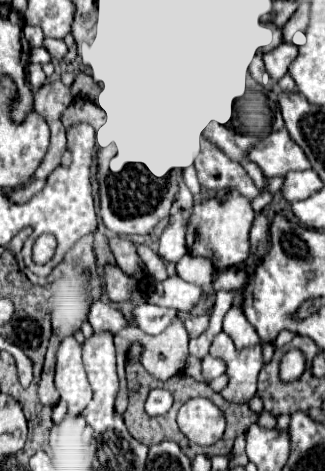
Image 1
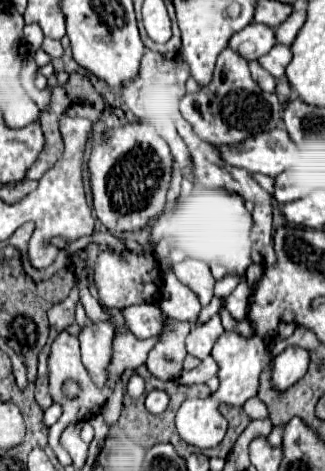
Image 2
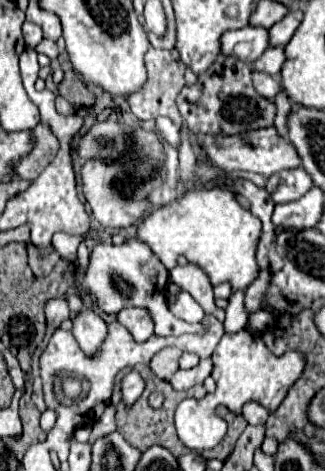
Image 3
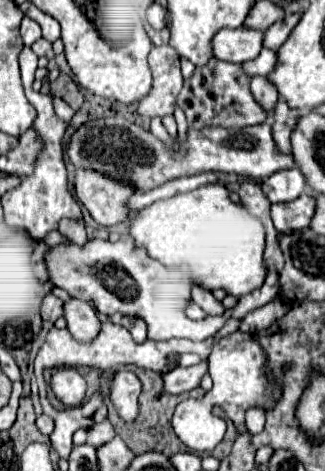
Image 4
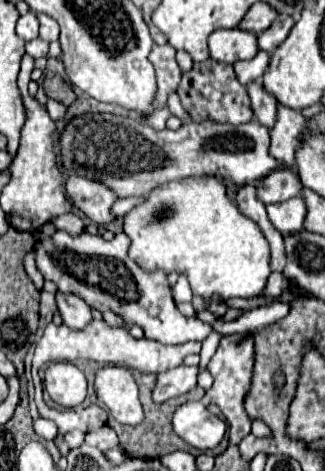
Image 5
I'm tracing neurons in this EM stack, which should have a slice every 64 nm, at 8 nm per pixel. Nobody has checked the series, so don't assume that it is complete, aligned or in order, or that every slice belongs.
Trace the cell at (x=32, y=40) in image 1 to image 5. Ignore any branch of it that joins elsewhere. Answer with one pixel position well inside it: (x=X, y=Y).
(x=29, y=26)

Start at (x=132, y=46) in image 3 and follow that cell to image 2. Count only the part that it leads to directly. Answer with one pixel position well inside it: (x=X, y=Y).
(x=99, y=12)

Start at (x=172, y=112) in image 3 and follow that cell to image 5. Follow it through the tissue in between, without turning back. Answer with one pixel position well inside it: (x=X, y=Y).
(x=163, y=57)

